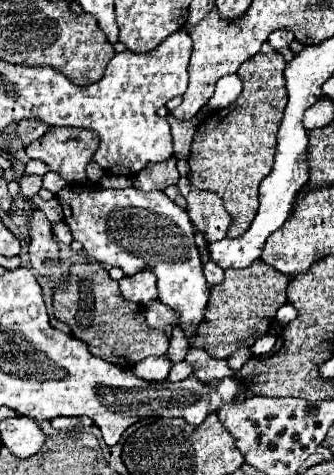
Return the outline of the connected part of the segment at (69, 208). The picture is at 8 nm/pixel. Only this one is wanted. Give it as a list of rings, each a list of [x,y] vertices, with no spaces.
[[[68,186],[57,194],[57,198],[63,206],[73,240],[81,242],[91,258],[101,264],[117,266],[127,276],[133,276],[139,270],[151,270],[157,276],[159,300],[177,312],[177,324],[183,328],[187,340],[193,338],[203,322],[209,284],[203,276],[201,254],[193,240],[195,228],[187,218],[187,212],[171,202],[163,191],[145,192],[133,186],[109,190],[97,188],[97,194],[87,194],[87,190],[78,194]]]

